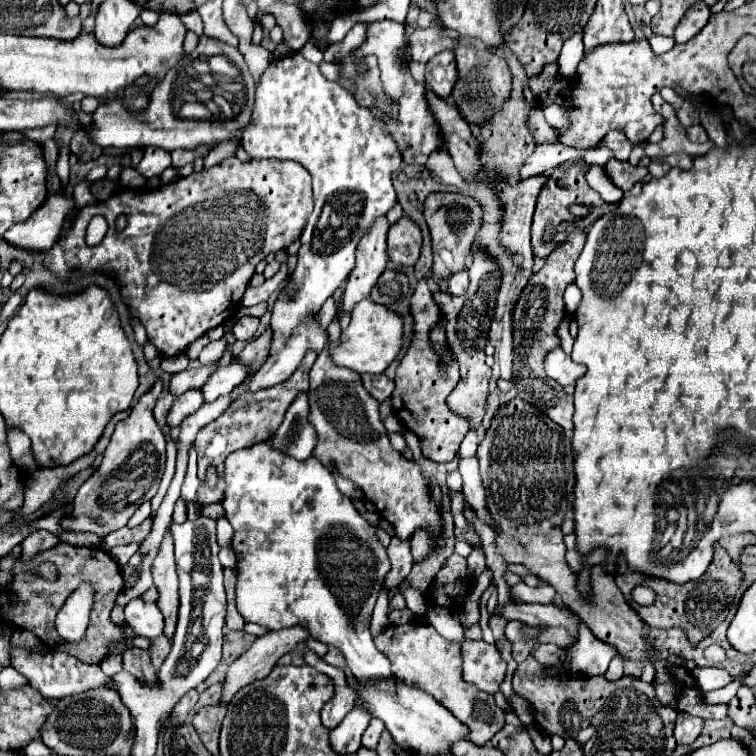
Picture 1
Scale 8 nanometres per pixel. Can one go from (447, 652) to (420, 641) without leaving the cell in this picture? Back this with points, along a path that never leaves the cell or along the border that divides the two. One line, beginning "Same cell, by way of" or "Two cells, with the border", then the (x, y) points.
Same cell, by way of (431, 654)

